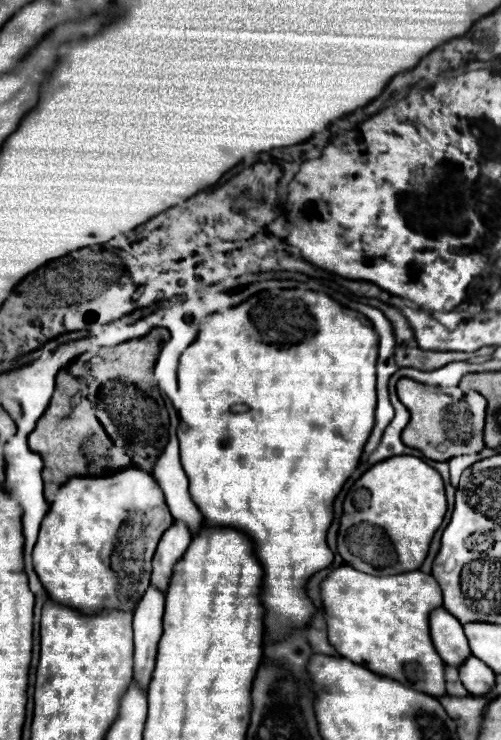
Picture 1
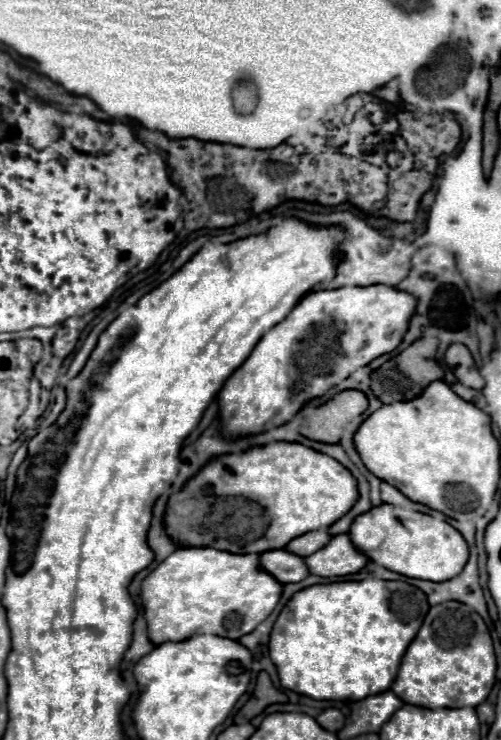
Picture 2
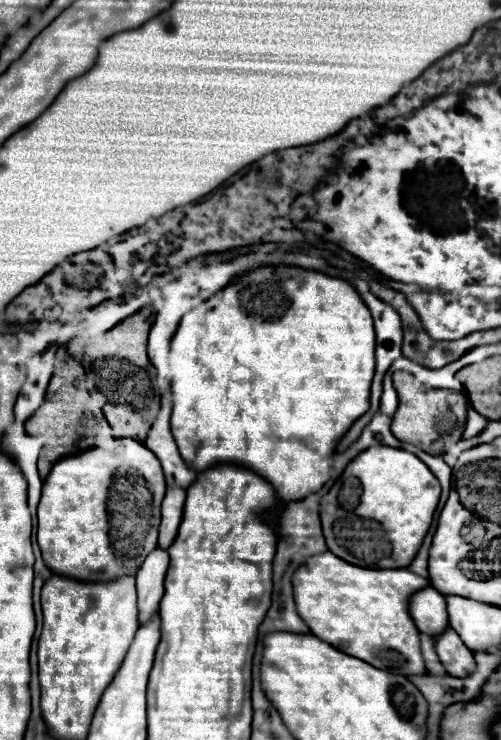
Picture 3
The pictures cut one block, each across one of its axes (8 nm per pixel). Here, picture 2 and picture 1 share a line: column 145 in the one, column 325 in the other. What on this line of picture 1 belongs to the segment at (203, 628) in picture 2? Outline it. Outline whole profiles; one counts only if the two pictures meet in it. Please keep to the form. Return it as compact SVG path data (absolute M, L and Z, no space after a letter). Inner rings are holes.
M340 566L322 582L328 640L340 656L428 696L444 696L444 662L430 638L430 612L442 606L438 582L424 572L370 576Z

